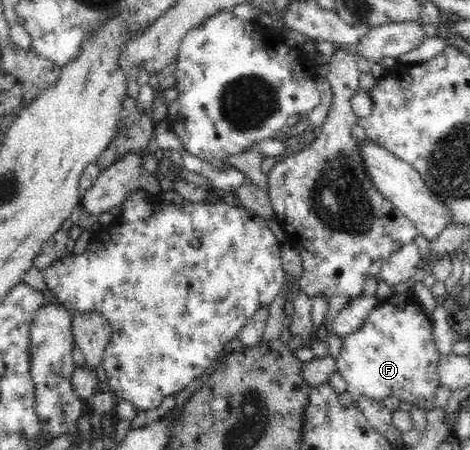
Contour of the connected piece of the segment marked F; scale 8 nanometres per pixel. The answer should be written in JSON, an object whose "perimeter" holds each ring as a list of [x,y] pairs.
{"perimeter":[[[396,290],[391,297],[372,309],[356,331],[342,338],[341,350],[337,357],[337,371],[344,378],[345,387],[353,397],[362,395],[381,402],[385,397],[394,396],[412,407],[430,411],[434,408],[433,399],[440,387],[436,367],[442,357],[432,338],[430,315],[422,310],[418,302],[411,296]]]}

